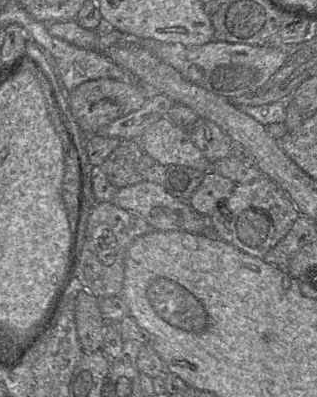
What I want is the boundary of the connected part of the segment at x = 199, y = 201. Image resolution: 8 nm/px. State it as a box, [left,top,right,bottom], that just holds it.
[188,170,234,215]

